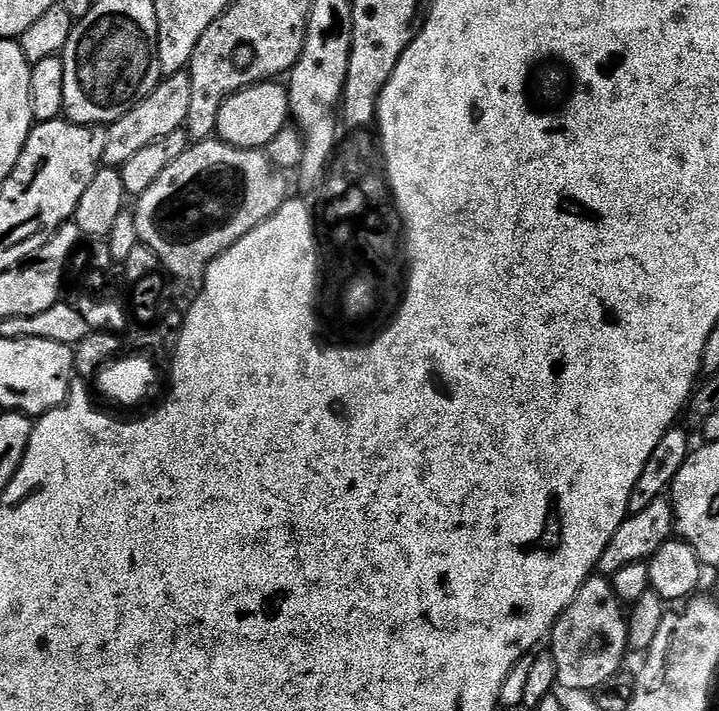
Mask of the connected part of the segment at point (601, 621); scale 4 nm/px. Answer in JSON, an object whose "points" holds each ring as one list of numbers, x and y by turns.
{"points":[[599,574,588,577,574,602,556,619,551,630,550,651,558,666,557,685,572,692,588,692,601,688,621,671,624,655,629,655,628,617,625,605,616,597,611,579]]}

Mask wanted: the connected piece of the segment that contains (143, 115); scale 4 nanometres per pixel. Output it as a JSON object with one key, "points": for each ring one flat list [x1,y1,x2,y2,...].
{"points":[[187,71,171,73,161,79,145,100,140,100,134,110,127,112,122,118,107,125,106,150,103,163,107,167,119,170,134,154,139,154,150,142,158,142,158,138,166,138,166,134,174,134,174,130,184,128,186,114,190,110,190,78]]}

